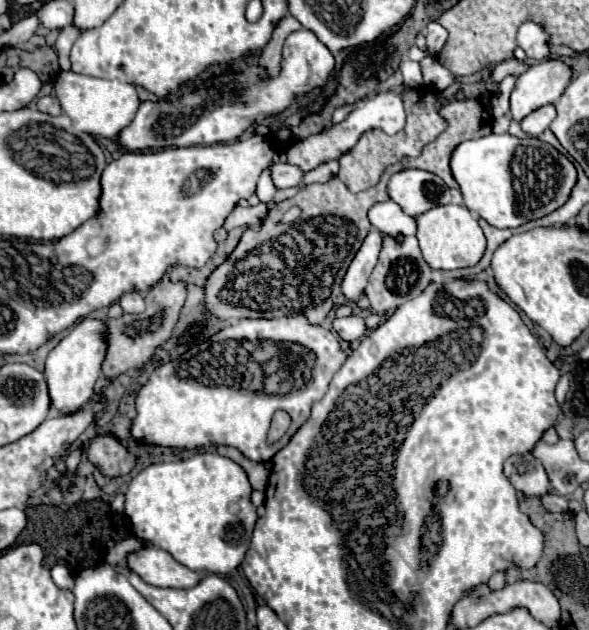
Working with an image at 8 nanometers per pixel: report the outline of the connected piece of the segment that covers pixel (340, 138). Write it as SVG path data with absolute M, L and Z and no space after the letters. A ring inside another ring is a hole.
M392 92L374 94L362 106L354 108L346 116L346 120L342 120L340 124L330 124L322 132L312 134L306 140L300 140L300 142L292 144L288 148L288 162L298 166L300 170L314 170L316 166L320 166L320 164L324 164L328 160L338 160L344 152L348 152L358 142L358 136L362 136L362 132L366 132L370 128L380 128L386 134L396 134L396 132L400 132L404 128L404 122L406 122L406 112L404 112L402 100L396 94L392 94Z

